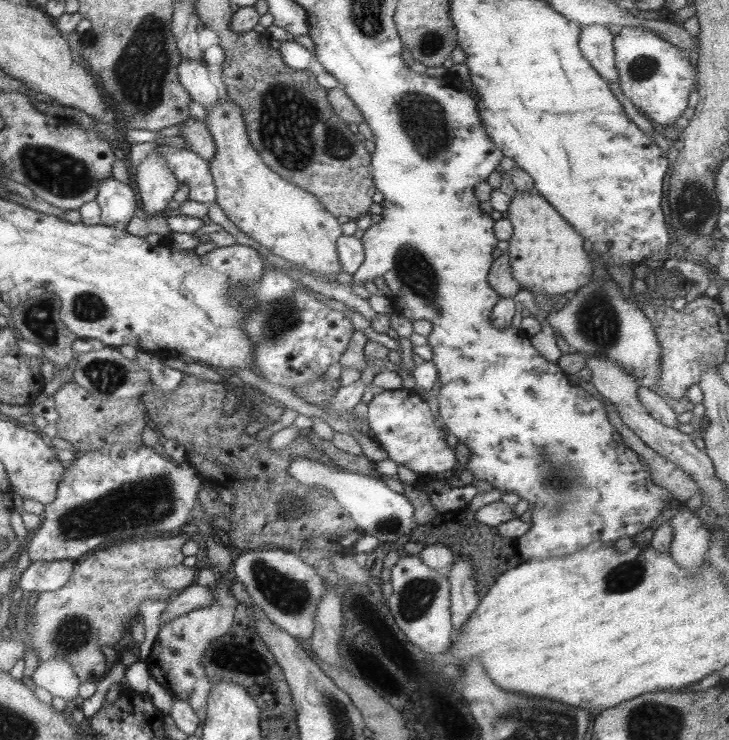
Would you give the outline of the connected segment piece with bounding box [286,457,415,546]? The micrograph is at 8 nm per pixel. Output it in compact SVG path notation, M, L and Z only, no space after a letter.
M303 457L291 459L286 471L303 486L326 488L331 497L339 503L339 507L351 517L351 521L363 531L363 534L374 536L381 544L392 543L398 546L415 528L411 504L401 493L391 491L382 480L346 471L341 467L316 463Z

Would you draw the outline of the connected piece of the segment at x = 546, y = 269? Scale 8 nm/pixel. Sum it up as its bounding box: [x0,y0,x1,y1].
[507,191,593,296]

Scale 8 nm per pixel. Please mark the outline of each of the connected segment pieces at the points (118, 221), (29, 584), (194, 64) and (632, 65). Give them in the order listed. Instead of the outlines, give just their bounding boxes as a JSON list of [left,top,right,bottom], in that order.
[[94,175,137,228],[18,561,73,592],[177,60,217,110],[612,25,695,128]]

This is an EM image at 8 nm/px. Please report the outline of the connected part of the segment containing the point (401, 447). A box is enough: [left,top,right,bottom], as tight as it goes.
[366,389,457,476]

